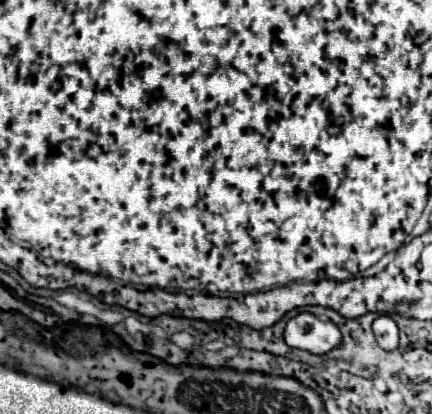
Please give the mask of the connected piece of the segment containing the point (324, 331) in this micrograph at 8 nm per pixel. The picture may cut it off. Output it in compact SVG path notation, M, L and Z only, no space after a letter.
M300 313L288 321L284 339L290 347L310 351L314 355L328 353L336 343L330 343L330 321L322 321L312 313Z

